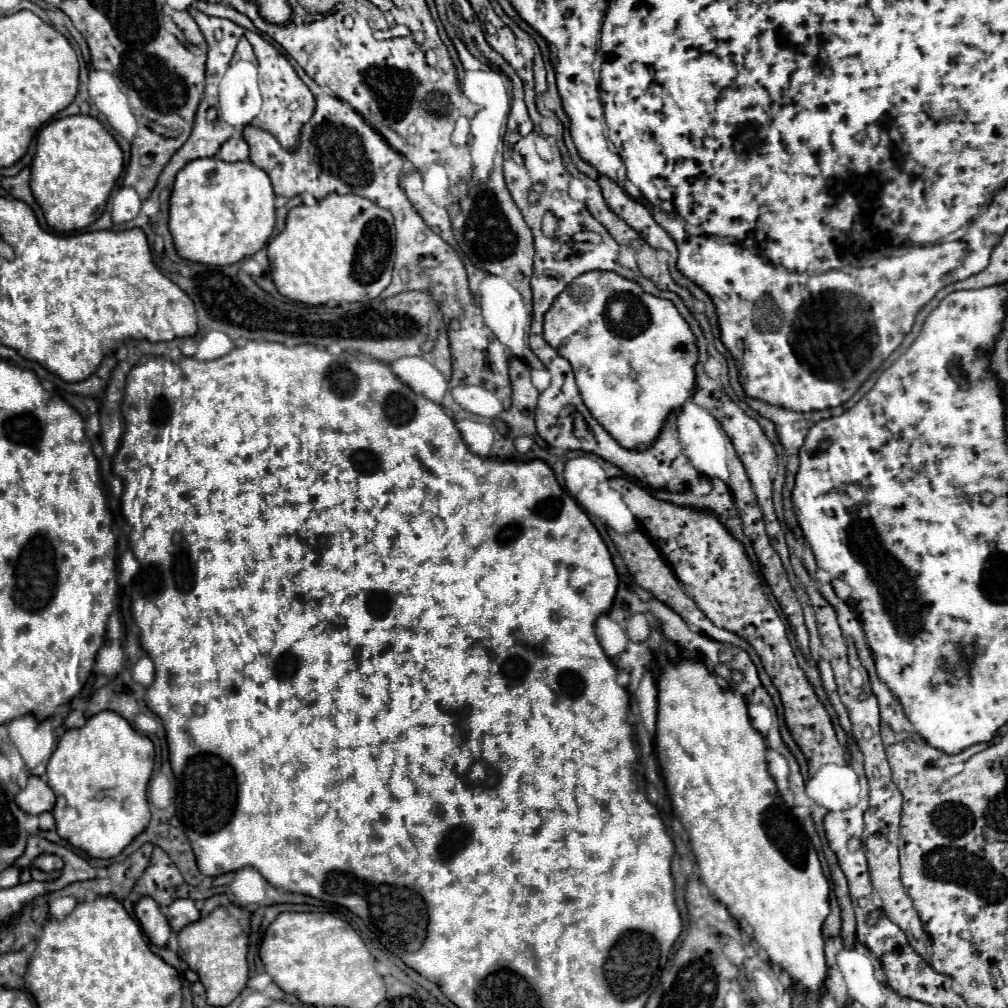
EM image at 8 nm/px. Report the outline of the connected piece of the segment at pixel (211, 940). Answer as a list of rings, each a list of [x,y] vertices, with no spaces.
[[[218,894],[204,900],[200,908],[200,920],[184,926],[178,932],[180,950],[178,956],[198,974],[206,988],[206,998],[210,1006],[228,1006],[246,986],[248,980],[248,916],[242,908],[234,906],[226,896]]]

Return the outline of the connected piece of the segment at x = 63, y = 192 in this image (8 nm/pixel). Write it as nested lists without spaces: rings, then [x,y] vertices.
[[[66,116],[46,124],[36,136],[32,194],[46,222],[58,232],[88,228],[106,208],[106,200],[124,168],[122,150],[112,134],[92,116]]]

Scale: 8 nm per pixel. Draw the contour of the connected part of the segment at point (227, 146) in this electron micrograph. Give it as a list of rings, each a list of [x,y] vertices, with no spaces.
[[[230,138],[218,152],[218,158],[224,162],[238,162],[248,160],[248,144],[242,138]]]

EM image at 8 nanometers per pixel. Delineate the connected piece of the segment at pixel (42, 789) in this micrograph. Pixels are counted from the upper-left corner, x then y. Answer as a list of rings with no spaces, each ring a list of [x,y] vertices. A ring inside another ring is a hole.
[[[30,776],[28,786],[16,794],[16,804],[26,814],[32,814],[32,816],[38,816],[42,812],[52,812],[54,802],[56,802],[56,796],[52,794],[50,786],[38,776]]]

